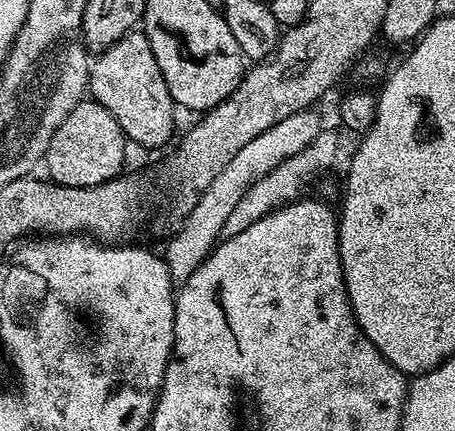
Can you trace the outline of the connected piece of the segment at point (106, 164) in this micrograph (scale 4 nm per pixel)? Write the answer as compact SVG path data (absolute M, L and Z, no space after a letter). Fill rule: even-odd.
M86 98L80 100L63 118L59 130L51 134L51 142L43 157L48 179L55 184L68 188L94 188L108 180L116 180L122 175L125 164L125 131L119 122L98 100Z

